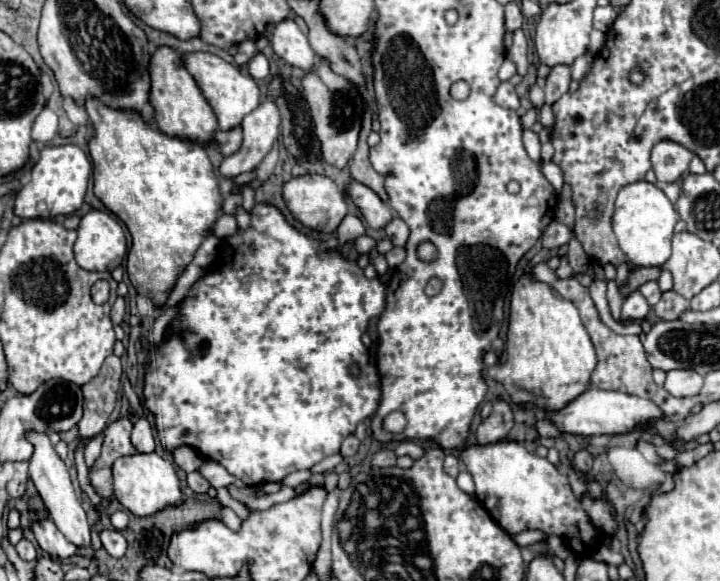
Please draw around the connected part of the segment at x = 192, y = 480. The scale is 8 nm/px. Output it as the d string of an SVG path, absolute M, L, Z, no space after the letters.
M191 471L189 475L187 475L187 483L189 483L189 487L195 491L195 493L207 493L209 491L209 481L199 473L199 471Z

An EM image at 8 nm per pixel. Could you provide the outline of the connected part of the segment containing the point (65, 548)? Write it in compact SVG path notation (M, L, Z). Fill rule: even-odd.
M51 519L33 523L33 533L35 533L39 547L55 559L69 559L77 553L77 547L65 539L65 535L55 527Z

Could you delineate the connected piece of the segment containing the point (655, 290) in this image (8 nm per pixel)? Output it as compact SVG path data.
M649 281L649 283L643 283L641 287L639 287L639 291L641 291L641 295L651 303L651 305L655 305L659 299L661 299L661 289L659 289L659 285L657 285L657 281Z

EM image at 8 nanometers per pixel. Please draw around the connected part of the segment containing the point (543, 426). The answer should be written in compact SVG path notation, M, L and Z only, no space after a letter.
M537 419L537 421L535 421L535 431L539 433L539 437L551 437L551 439L563 435L563 433L553 425L553 421L549 421L549 419Z

